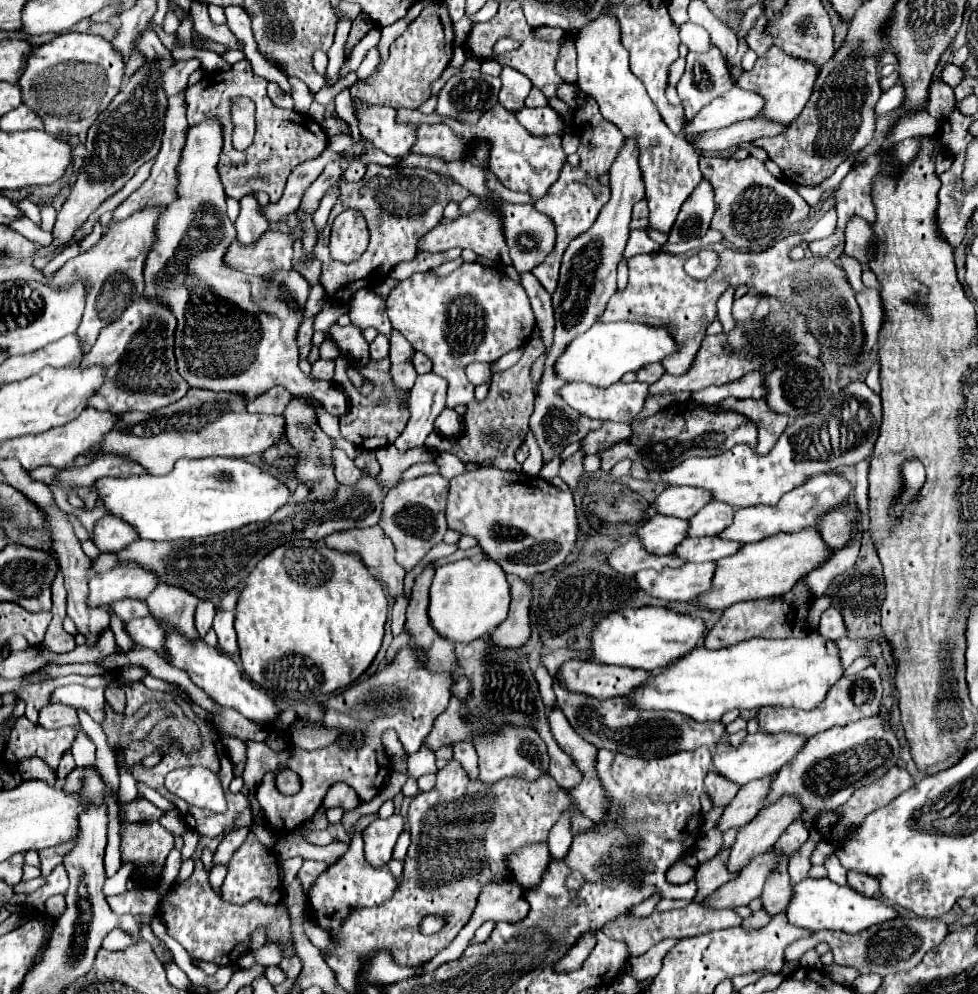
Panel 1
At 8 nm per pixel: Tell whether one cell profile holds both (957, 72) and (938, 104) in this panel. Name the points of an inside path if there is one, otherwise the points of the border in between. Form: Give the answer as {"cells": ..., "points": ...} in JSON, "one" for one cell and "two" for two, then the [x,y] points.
{"cells":"two","points":[[935,76],[940,76],[941,80],[944,80],[951,88],[954,89]]}

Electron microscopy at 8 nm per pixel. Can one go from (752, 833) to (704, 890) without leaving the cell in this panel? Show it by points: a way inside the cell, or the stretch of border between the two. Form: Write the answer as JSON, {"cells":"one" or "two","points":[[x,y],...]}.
{"cells":"two","points":[[730,847],[730,854],[728,857],[727,864],[728,871],[740,871]]}

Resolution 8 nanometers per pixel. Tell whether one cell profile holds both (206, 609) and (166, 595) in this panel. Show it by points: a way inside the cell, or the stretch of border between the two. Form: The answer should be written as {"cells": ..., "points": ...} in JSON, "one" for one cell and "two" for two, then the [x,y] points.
{"cells":"two","points":[[200,599],[199,605],[197,606],[195,612],[195,628],[197,629],[197,632],[200,634],[201,638]]}

